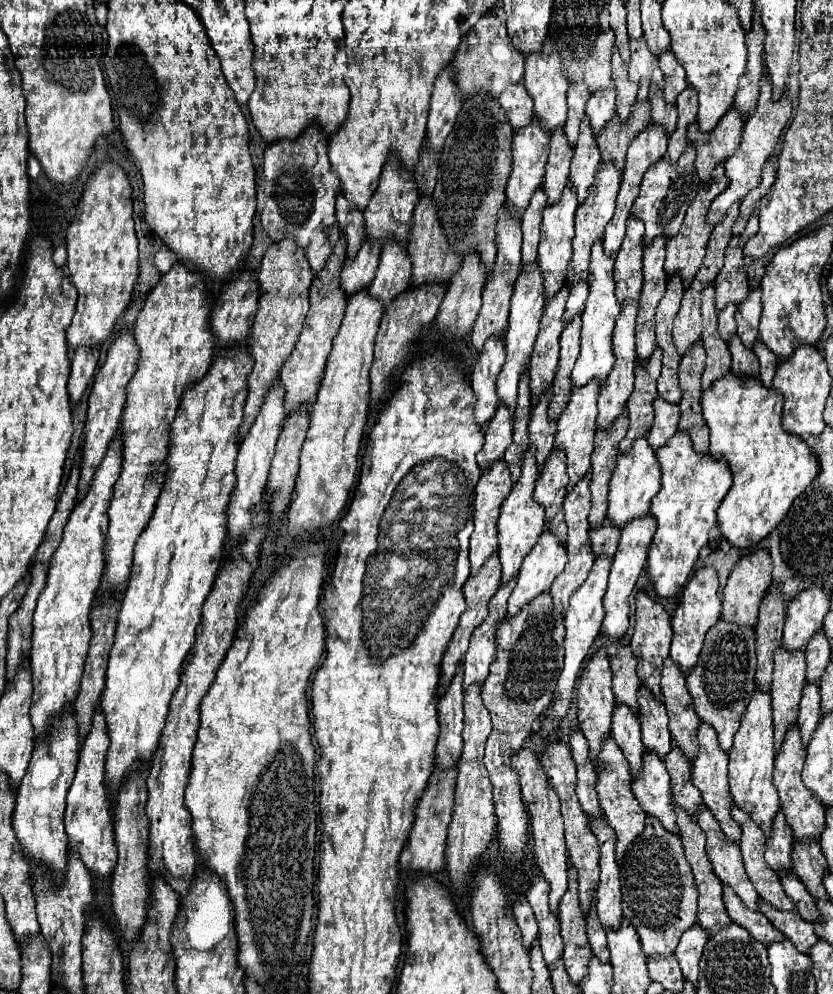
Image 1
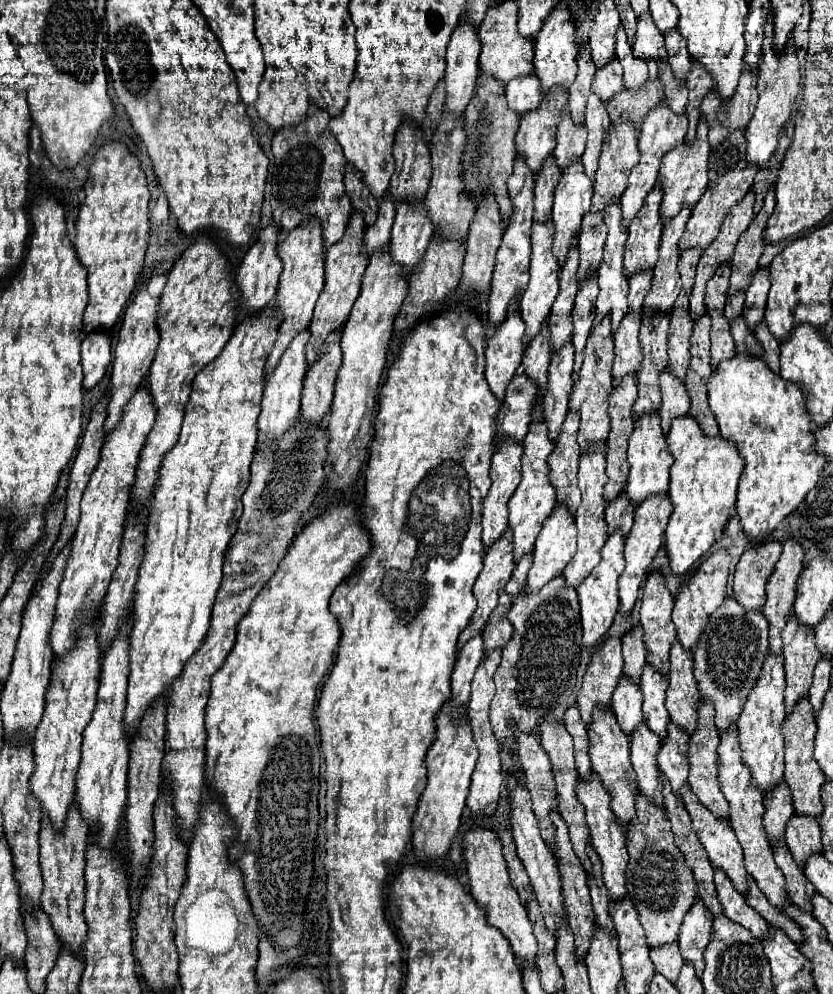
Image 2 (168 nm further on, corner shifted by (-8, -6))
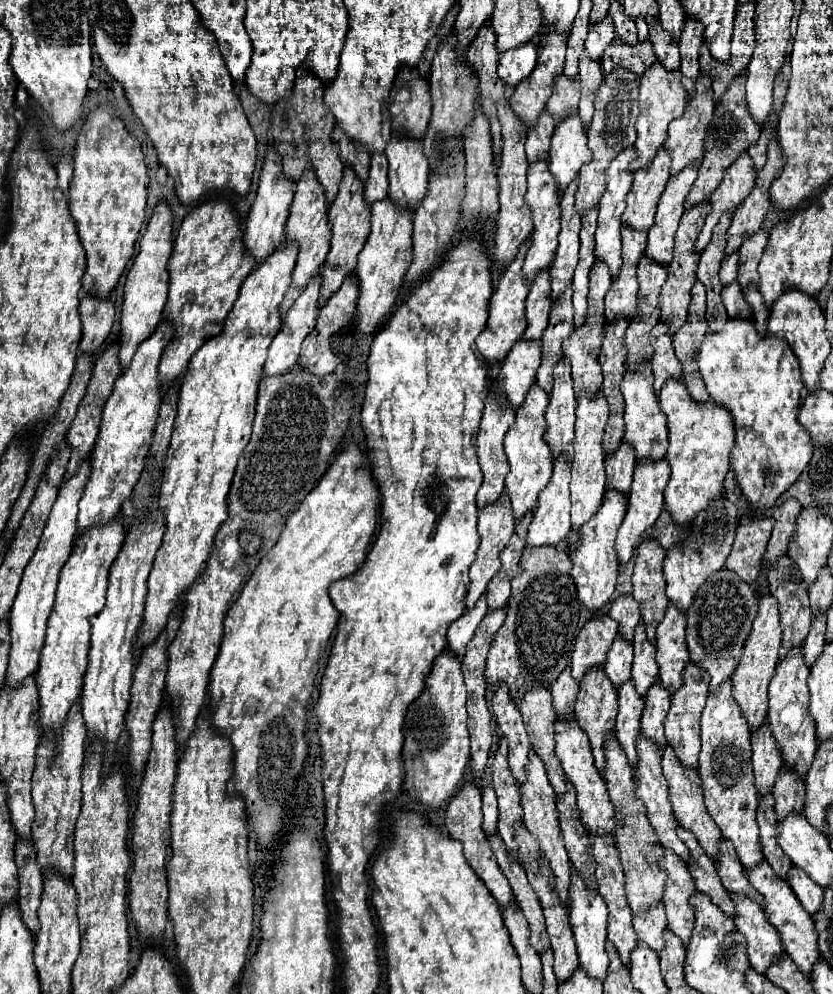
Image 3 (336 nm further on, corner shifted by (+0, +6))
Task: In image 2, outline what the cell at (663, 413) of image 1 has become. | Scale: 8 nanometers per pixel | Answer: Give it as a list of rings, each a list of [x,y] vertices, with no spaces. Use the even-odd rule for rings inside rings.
[[[667,368],[659,374],[659,384],[661,384],[661,396],[663,396],[659,416],[661,416],[661,426],[667,434],[669,426],[671,426],[671,420],[687,414],[689,394],[685,390],[685,384],[679,378],[673,378],[671,370],[667,370]]]

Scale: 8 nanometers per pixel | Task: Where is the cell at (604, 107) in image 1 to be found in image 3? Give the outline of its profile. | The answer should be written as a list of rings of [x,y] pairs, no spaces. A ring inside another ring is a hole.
[[[609,16],[603,18],[601,22],[597,22],[595,26],[591,26],[589,36],[585,40],[585,50],[587,50],[589,58],[601,60],[605,50],[611,46],[613,38],[615,38],[615,28],[613,28],[613,22]]]

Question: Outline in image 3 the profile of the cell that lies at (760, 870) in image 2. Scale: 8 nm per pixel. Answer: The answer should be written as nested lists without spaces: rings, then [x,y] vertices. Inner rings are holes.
[[[731,680],[719,690],[711,692],[707,706],[701,716],[701,752],[699,752],[699,776],[705,796],[705,806],[721,828],[723,836],[733,842],[739,860],[745,868],[753,868],[763,860],[763,850],[759,844],[759,826],[755,822],[757,812],[757,790],[753,784],[751,768],[751,730],[741,716],[741,710],[731,694]]]

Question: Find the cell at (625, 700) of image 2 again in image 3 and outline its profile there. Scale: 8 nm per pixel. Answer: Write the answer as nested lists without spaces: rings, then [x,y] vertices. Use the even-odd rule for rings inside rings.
[[[619,636],[613,642],[611,650],[607,652],[607,660],[603,664],[603,670],[615,688],[619,688],[621,682],[631,680],[631,662],[633,662],[633,646]]]

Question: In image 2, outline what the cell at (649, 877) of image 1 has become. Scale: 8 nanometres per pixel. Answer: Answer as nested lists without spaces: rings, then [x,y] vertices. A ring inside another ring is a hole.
[[[637,792],[635,800],[635,818],[627,826],[627,850],[629,850],[629,864],[627,864],[627,892],[633,900],[641,926],[645,928],[647,944],[661,946],[667,942],[677,940],[679,926],[693,906],[697,896],[697,884],[689,866],[685,866],[681,850],[677,850],[673,842],[673,832],[669,830],[669,822],[665,812],[649,802],[647,796]]]

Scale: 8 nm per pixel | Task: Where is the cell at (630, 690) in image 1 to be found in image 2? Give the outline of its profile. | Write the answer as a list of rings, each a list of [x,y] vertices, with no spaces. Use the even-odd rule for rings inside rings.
[[[641,624],[623,636],[623,658],[625,658],[623,674],[633,682],[639,682],[645,666],[645,646],[641,638],[643,638]]]

